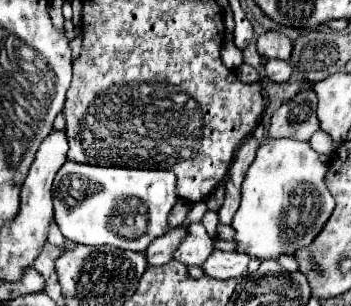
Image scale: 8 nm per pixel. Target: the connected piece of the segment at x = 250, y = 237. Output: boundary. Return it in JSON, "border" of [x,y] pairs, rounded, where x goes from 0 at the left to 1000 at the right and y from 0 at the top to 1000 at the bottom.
{"border":[[[761,458],[732,490],[732,516],[709,542],[687,614],[687,673],[664,712],[675,817],[766,850],[886,797],[954,680],[949,641],[920,601],[926,562],[932,510],[903,503],[880,464]]]}

